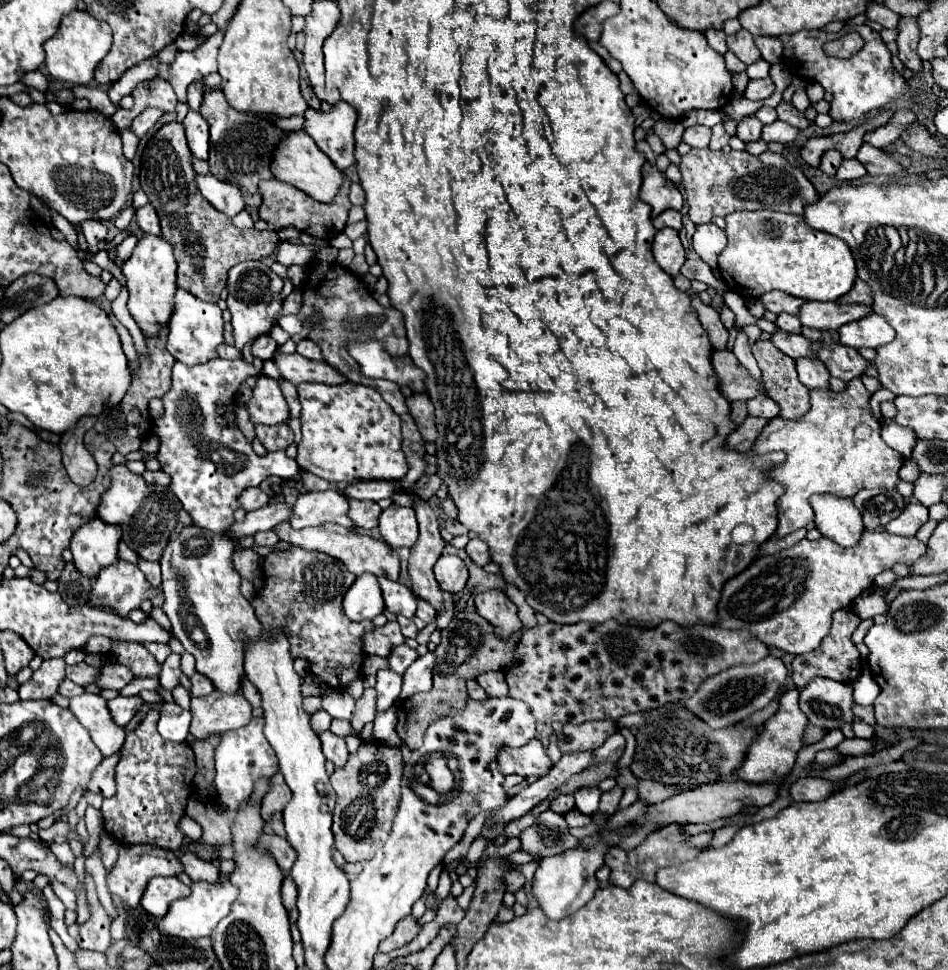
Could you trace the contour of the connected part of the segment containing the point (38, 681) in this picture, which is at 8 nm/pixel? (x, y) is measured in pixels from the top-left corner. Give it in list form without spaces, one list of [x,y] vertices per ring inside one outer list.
[[[48,658],[32,678],[20,684],[20,700],[52,700],[58,692],[60,682],[64,680],[64,658]]]

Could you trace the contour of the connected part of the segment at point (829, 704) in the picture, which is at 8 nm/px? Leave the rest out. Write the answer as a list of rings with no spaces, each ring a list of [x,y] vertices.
[[[812,678],[800,690],[800,710],[814,726],[828,730],[852,722],[852,686],[828,678]]]

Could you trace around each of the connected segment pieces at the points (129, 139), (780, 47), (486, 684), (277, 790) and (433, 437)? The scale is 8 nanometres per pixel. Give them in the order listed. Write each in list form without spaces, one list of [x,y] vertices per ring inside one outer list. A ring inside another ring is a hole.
[[[128,128],[128,130],[122,130],[120,134],[122,134],[122,144],[124,144],[124,156],[126,156],[128,160],[132,160],[132,158],[134,158],[134,154],[136,154],[138,138],[136,138],[136,136],[132,136],[130,128]]]
[[[756,38],[756,46],[762,52],[762,58],[770,64],[778,64],[782,60],[782,52],[784,52],[784,44],[780,38]]]
[[[494,670],[484,672],[476,680],[486,690],[488,696],[506,696],[508,694],[508,684],[506,684],[504,674],[500,670],[496,670],[496,672]]]
[[[276,772],[272,778],[270,778],[270,790],[268,794],[264,796],[262,800],[262,808],[260,808],[260,814],[264,820],[270,820],[270,816],[276,812],[276,810],[284,810],[284,806],[288,804],[290,800],[290,788],[288,784],[284,782],[284,776],[282,772]]]
[[[414,394],[412,398],[406,400],[410,414],[416,420],[416,426],[422,434],[424,440],[436,442],[438,440],[438,430],[436,430],[436,418],[434,418],[434,406],[426,394]]]

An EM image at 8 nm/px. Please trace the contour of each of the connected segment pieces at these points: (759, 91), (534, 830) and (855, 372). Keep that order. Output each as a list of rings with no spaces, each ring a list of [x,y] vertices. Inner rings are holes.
[[[770,78],[750,80],[744,96],[750,98],[750,100],[766,100],[766,98],[770,98],[774,94],[774,90],[776,90],[776,86],[774,86],[774,82]]]
[[[550,808],[544,810],[536,818],[536,822],[520,834],[520,840],[522,850],[534,854],[536,860],[544,856],[562,854],[564,850],[570,850],[578,844],[578,838],[568,834],[568,824],[564,816],[552,812]]]
[[[832,344],[828,348],[822,348],[818,352],[818,358],[824,362],[824,366],[830,370],[832,376],[836,376],[844,382],[850,382],[852,378],[862,376],[870,364],[866,358],[862,358],[858,354],[858,350],[846,348],[842,344]],[[844,354],[848,354],[848,356],[844,356]]]

